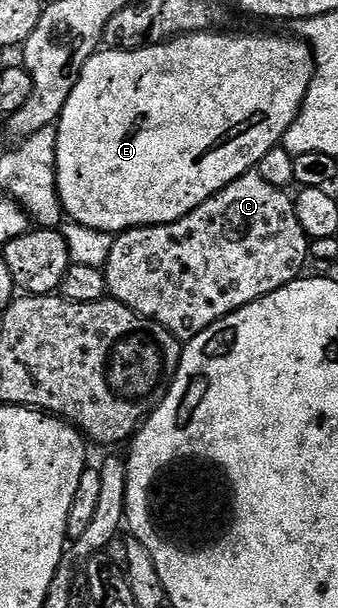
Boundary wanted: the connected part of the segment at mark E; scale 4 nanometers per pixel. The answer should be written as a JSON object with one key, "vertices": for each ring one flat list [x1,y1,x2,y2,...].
{"vertices":[[216,30,212,31,194,31,192,35,178,35,176,39,168,40,164,43,154,43,152,45,142,45,132,49,123,51,115,51,112,49,98,50,97,54,92,55,90,59,83,65,79,81,75,85,75,89,71,89,71,97,67,97,67,105,63,105,63,113,61,118,55,124,57,132,57,192,61,198,62,212,72,222,90,227,91,229,99,229,100,231,112,231,120,233,129,231,133,227,158,227,164,223,174,223,182,219,187,213,191,213,199,205,203,205,203,201,207,201,212,195,218,195,222,189,231,181,235,181,239,176,246,175,248,171,254,170,258,161,260,161,272,147,278,146,284,140,285,134,289,126,295,121,295,117,299,113,299,109,303,105,303,97,307,97,307,89,311,85,311,77,313,76,313,53,309,50,308,42,297,39,284,39,281,35,217,35]]}

